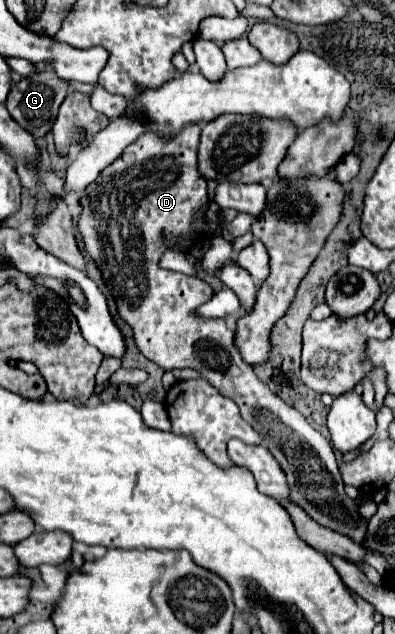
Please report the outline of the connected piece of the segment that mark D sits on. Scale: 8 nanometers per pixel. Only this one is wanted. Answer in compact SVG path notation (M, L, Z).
M187 124L171 140L163 140L155 130L149 130L99 174L99 180L87 188L79 218L87 252L95 258L107 288L117 300L119 316L133 328L139 350L163 370L197 370L219 392L233 398L243 420L263 436L261 444L269 448L285 470L291 500L321 526L361 544L367 520L361 518L359 506L343 490L345 484L327 438L255 376L253 368L241 358L225 320L211 320L211 324L195 324L191 320L191 312L213 296L211 286L157 266L161 254L167 250L163 242L179 234L189 234L197 210L207 208L209 202L207 182L197 170L199 134L199 124Z

